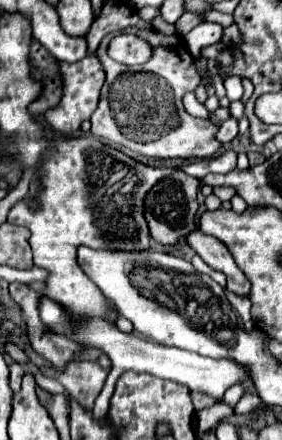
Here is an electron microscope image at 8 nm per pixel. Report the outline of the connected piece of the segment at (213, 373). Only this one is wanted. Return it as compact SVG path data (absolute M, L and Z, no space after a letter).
M43 299L39 303L39 313L41 313L41 319L57 329L59 333L65 333L69 337L73 337L75 341L83 343L83 345L91 345L91 347L97 347L101 349L103 353L109 355L109 359L113 361L113 371L111 375L107 377L99 397L95 399L95 407L93 407L93 417L95 419L103 419L107 409L109 409L109 399L113 395L113 387L119 379L121 373L125 371L137 371L137 373L151 373L155 377L161 377L161 379L169 379L169 381L175 381L175 383L181 383L185 387L189 387L191 391L201 391L209 397L213 397L215 401L221 401L223 393L239 383L241 379L247 379L247 371L237 365L235 361L225 361L225 359L211 359L211 357L201 357L197 353L191 353L191 351L183 351L183 349L175 349L175 347L165 347L165 345L159 345L155 341L147 341L147 339L141 339L137 337L135 333L121 333L115 325L109 325L107 321L103 319L83 319L79 323L71 323L69 321L69 315L65 313L63 307L59 307L55 301L49 301L49 299Z

